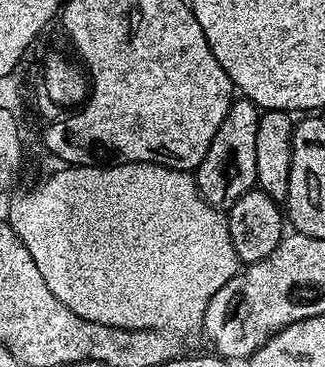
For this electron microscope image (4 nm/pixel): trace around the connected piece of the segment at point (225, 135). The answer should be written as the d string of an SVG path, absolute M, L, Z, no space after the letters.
M240 96L232 100L225 119L221 119L221 127L217 127L217 135L213 135L213 143L209 151L205 151L205 159L194 170L195 182L203 192L203 198L216 207L230 207L241 195L245 194L257 183L257 127L259 126L259 106L248 97Z

